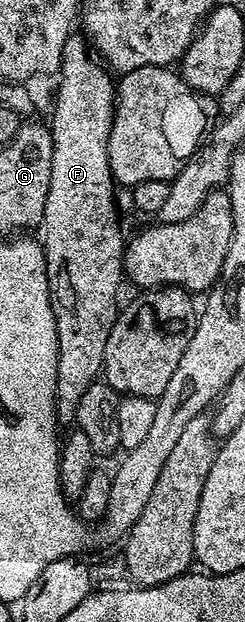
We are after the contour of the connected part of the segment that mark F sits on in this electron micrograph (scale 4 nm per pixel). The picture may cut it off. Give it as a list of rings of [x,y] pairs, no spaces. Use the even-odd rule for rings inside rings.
[[[69,36],[64,47],[64,62],[59,70],[55,108],[50,114],[54,162],[42,225],[42,231],[45,232],[45,236],[42,236],[44,257],[48,260],[48,275],[54,281],[52,309],[56,315],[60,347],[56,395],[61,411],[68,414],[75,413],[85,392],[104,371],[106,346],[118,319],[116,303],[120,300],[120,287],[124,284],[124,268],[126,272],[124,232],[120,229],[120,216],[116,213],[118,188],[112,179],[112,166],[108,157],[108,133],[114,118],[114,80],[112,84],[113,77],[109,69],[99,59],[92,60],[78,36]]]

